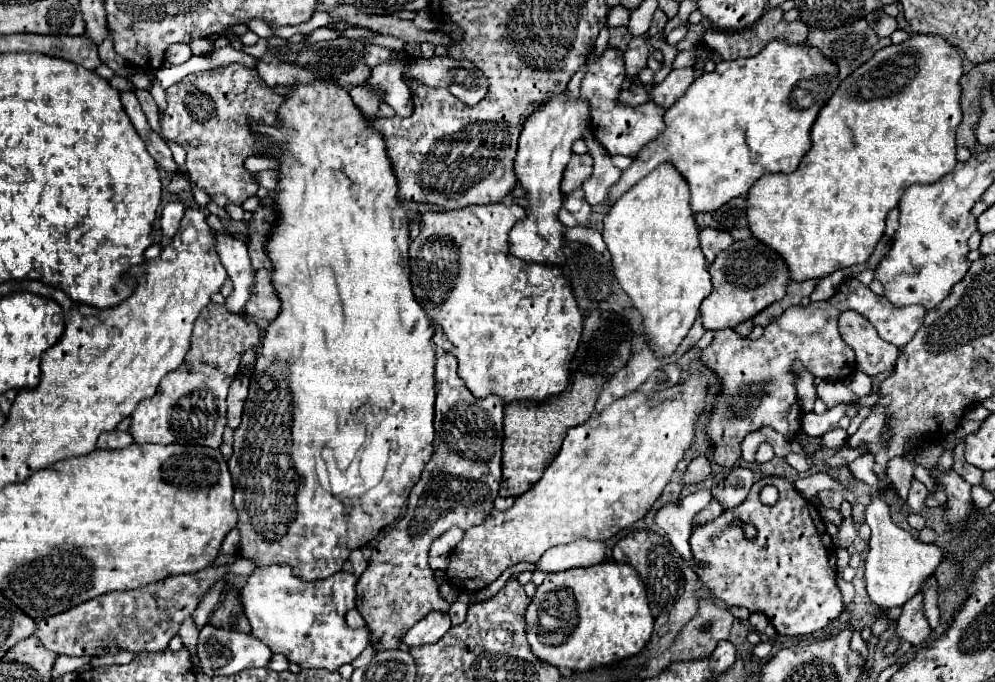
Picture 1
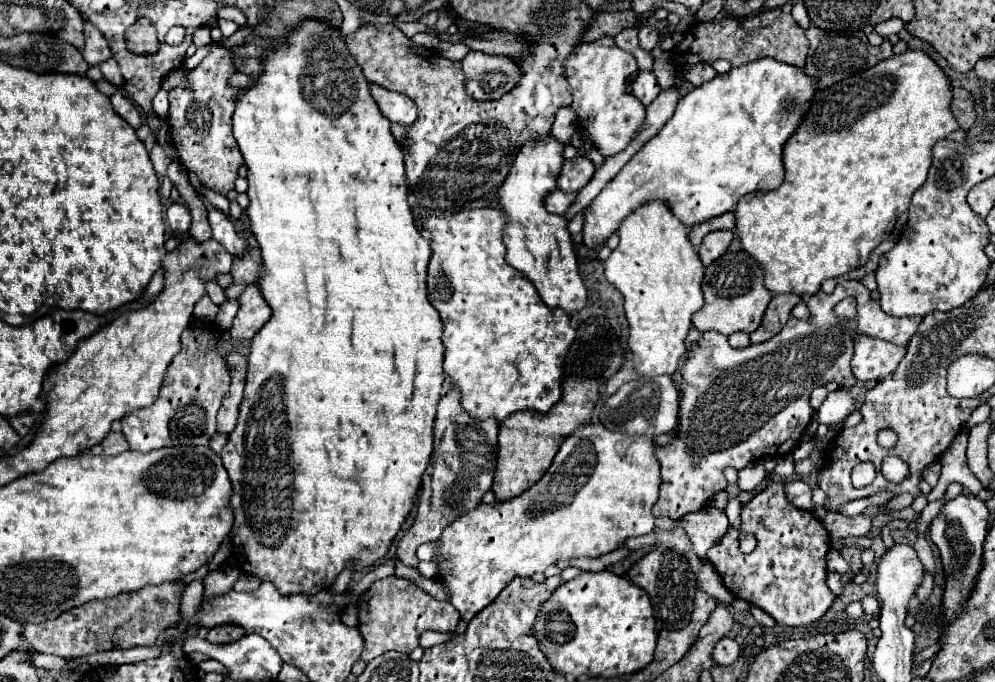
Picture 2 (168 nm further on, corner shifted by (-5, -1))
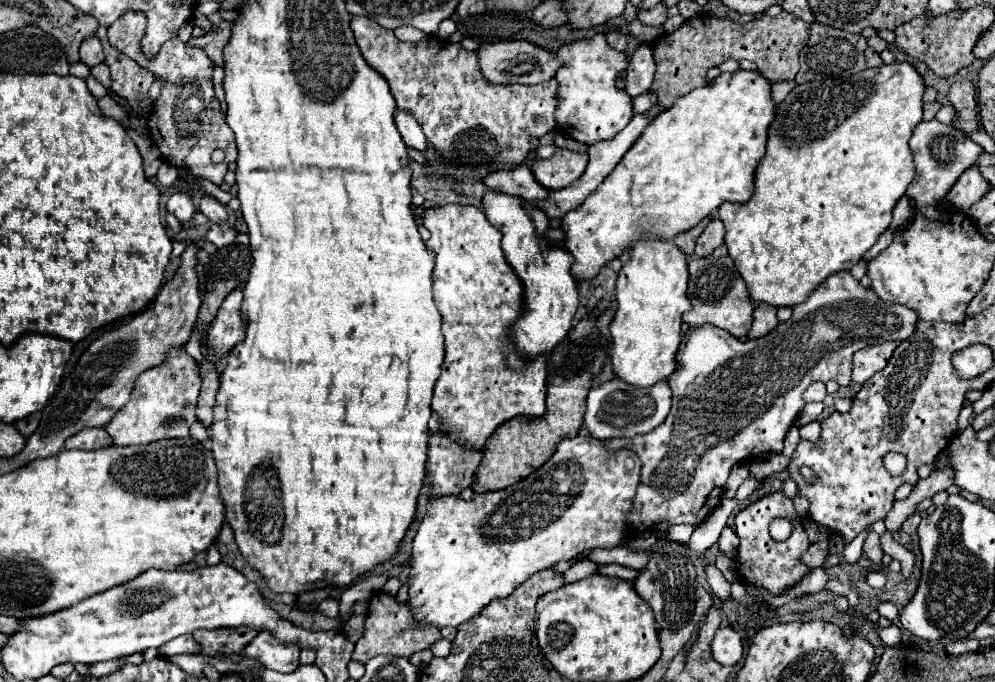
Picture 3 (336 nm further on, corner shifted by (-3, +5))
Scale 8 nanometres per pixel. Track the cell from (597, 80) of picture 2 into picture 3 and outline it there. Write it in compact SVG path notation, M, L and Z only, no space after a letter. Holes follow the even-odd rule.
M597 34L591 40L581 40L563 46L561 50L557 50L557 56L565 62L565 66L559 68L555 76L555 80L559 82L559 102L555 112L557 126L583 144L609 140L617 132L621 132L633 118L631 96L615 88L617 74L627 68L625 54L615 52L607 44L605 36Z

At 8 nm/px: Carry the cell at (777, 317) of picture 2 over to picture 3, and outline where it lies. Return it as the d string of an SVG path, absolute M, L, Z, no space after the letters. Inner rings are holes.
M757 304L753 310L753 326L751 326L747 338L749 340L761 338L761 336L769 334L777 324L779 324L777 308L771 308L769 304Z

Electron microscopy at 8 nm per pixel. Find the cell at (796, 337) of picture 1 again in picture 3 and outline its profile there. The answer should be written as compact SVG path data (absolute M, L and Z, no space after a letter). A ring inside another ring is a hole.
M849 272L829 276L805 302L793 308L789 322L779 324L773 332L757 340L735 340L717 326L689 328L679 350L679 368L669 376L673 390L671 412L653 432L633 438L605 440L605 448L617 452L629 448L641 460L641 484L629 512L629 528L633 532L649 532L657 522L669 524L701 524L709 512L721 502L723 486L731 468L759 454L781 454L785 436L805 406L801 394L811 382L835 380L839 386L851 382L851 358L857 350L885 340L901 342L917 328L919 316L911 308L885 304L871 288L863 288Z

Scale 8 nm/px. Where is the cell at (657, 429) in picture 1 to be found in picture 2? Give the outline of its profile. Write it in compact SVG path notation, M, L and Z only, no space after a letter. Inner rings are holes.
M591 422L575 430L559 448L551 468L529 490L513 500L499 504L481 504L469 514L457 518L441 534L441 546L435 554L439 566L437 576L451 594L451 604L459 610L461 620L469 622L517 576L543 572L557 560L579 556L601 556L617 550L625 538L651 534L655 516L651 514L661 486L661 466L655 458L655 440L623 434L623 430L607 430L603 422Z

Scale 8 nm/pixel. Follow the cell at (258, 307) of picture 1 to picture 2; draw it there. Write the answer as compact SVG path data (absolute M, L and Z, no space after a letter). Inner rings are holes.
M257 282L249 284L237 300L239 300L241 308L229 330L231 338L233 340L251 340L257 334L257 330L263 328L263 324L271 318L273 310L271 310L271 306L267 306Z

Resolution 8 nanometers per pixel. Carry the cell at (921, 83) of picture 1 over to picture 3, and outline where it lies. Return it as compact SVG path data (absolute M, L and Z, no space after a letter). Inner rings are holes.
M893 62L891 66L863 70L863 72L857 72L853 76L847 76L847 78L829 78L829 80L823 80L823 82L813 80L809 84L799 84L789 92L789 96L783 102L777 104L775 120L773 120L773 124L769 124L769 132L767 132L769 136L767 136L765 156L761 158L761 164L757 164L755 190L753 190L751 200L745 202L745 204L725 202L719 208L719 218L725 224L727 254L735 262L735 268L741 274L741 278L745 280L749 296L751 296L753 302L765 302L765 304L775 306L775 308L795 306L795 304L803 302L827 276L855 266L861 260L861 256L887 230L887 226L891 222L893 206L905 194L909 182L915 176L915 164L913 164L911 148L909 148L907 142L911 138L913 128L923 120L923 100L921 100L923 90L925 90L923 78L917 74L917 70L911 64Z

